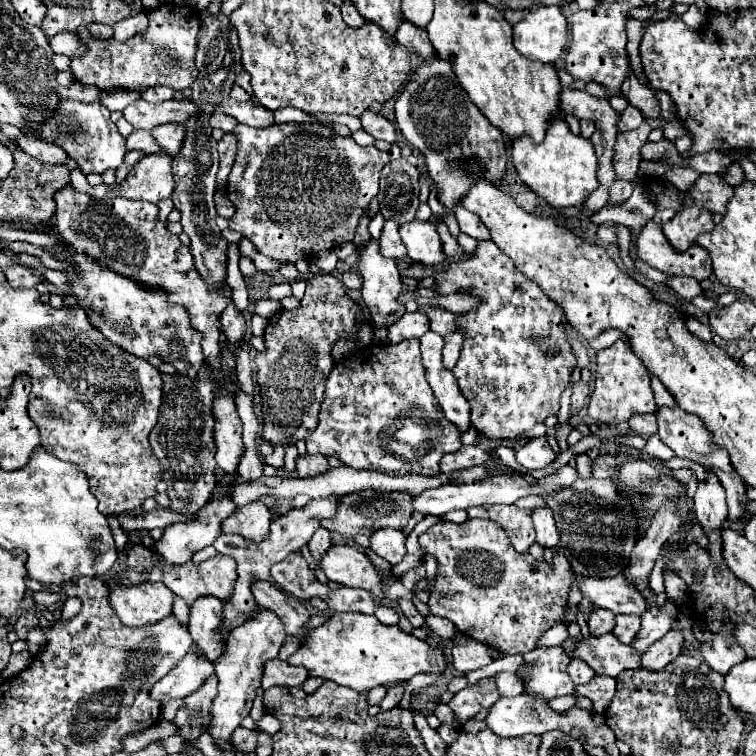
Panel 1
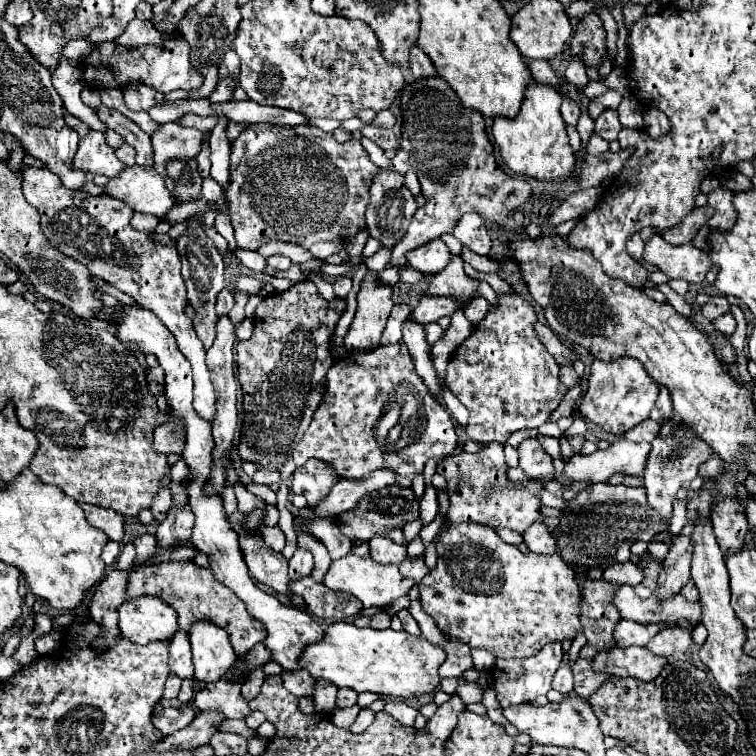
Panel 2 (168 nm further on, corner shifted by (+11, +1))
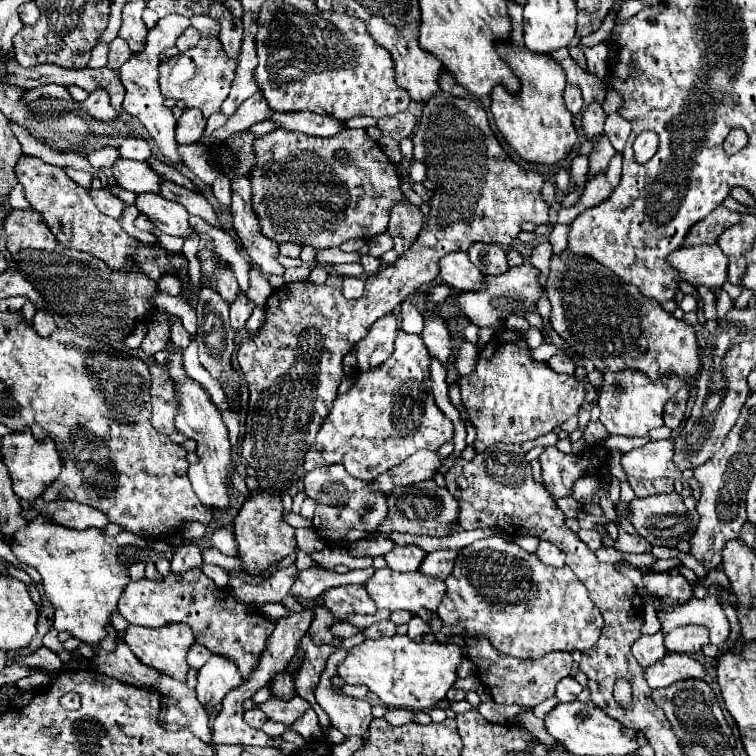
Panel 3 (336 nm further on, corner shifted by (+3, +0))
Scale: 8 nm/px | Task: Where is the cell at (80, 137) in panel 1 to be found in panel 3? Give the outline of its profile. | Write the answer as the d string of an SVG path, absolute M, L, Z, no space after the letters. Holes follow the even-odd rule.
M119 158L111 170L113 170L117 184L125 190L131 190L135 194L143 194L143 192L157 194L159 192L161 178L149 168L147 162Z

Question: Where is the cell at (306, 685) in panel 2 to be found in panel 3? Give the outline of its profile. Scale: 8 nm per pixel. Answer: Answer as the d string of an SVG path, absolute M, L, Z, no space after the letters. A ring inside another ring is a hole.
M335 650L331 654L331 658L327 660L327 668L323 672L323 678L321 678L321 686L317 686L317 702L321 704L321 708L329 714L331 718L331 724L341 730L345 736L359 736L363 738L365 742L369 740L369 724L373 720L373 714L371 714L371 704L367 700L355 700L355 698L349 698L341 692L337 692L331 684L331 676L337 674L337 666L341 664L341 660L347 658L347 650Z

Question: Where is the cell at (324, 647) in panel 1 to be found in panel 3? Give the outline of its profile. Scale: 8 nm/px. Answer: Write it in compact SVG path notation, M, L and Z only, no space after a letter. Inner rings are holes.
M391 636L365 640L363 644L349 650L347 658L341 662L339 676L345 684L365 684L369 692L377 694L379 700L389 708L405 710L429 710L445 700L449 688L457 680L457 668L463 660L463 650L457 644L417 644L409 636Z

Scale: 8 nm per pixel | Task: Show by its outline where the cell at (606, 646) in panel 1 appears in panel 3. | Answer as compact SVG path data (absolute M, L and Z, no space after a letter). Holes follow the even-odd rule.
M667 654L663 662L657 662L657 666L649 666L649 670L645 670L645 678L651 688L667 688L679 680L703 680L705 668L687 654Z

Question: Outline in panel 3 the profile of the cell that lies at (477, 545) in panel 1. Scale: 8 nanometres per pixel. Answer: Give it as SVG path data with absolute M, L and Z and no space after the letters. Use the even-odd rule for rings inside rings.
M499 536L483 538L461 550L461 556L455 562L451 576L445 580L447 594L441 602L441 618L445 622L461 622L467 630L489 634L489 640L503 654L513 654L519 658L535 658L549 654L551 650L573 652L589 650L599 640L603 628L603 616L597 606L591 602L587 588L577 580L573 570L567 566L553 568L543 564L535 554L527 554L511 540Z

